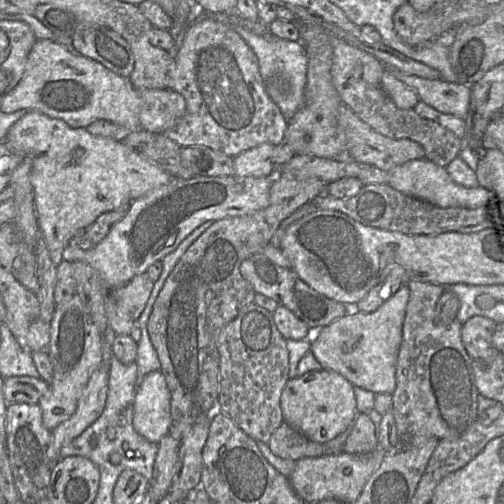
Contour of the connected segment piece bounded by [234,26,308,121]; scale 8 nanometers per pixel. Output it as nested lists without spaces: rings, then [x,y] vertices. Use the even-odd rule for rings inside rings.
[[[240,26],[234,27],[254,51],[267,93],[278,105],[286,121],[290,120],[301,108],[304,102],[308,59],[303,43],[298,40],[289,41],[275,37],[268,31],[263,34],[257,34]],[[275,77],[279,79],[287,79],[289,82],[289,92],[278,89],[277,82],[274,80]]]

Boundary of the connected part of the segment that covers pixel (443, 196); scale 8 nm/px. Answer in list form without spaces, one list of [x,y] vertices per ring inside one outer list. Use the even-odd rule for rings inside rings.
[[[425,158],[409,160],[388,171],[388,185],[405,195],[428,202],[439,208],[477,208],[486,204],[495,193],[485,187],[464,187],[455,183],[445,168]]]

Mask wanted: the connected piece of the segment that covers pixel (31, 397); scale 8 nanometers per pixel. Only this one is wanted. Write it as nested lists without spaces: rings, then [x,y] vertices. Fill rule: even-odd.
[[[11,376],[3,378],[3,395],[8,404],[37,404],[49,385],[41,378]]]

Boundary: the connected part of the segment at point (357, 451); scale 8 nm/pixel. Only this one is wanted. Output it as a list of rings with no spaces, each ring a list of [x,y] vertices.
[[[367,413],[358,414],[342,452],[352,455],[366,455],[373,452],[377,447],[373,422]]]

